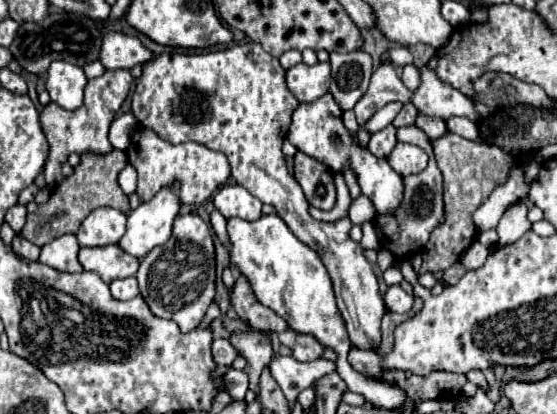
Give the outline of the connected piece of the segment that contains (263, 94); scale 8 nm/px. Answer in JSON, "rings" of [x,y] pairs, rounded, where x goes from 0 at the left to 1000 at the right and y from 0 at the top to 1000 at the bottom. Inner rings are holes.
{"rings":[[[436,104],[354,133],[282,133],[257,157],[257,181],[246,191],[239,225],[239,278],[253,302],[271,307],[289,336],[314,350],[350,341],[404,370],[415,399],[415,428],[461,481],[490,495],[530,572],[576,621],[594,664],[605,742],[623,785],[627,819],[637,833],[627,848],[627,877],[659,911],[680,915],[680,857],[652,843],[673,843],[684,829],[680,785],[691,761],[691,737],[648,592],[627,572],[634,539],[627,524],[601,539],[562,529],[548,466],[519,418],[504,365],[533,254],[537,244],[512,200],[512,167],[501,143],[476,128],[465,104]]]}

